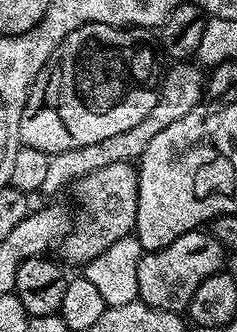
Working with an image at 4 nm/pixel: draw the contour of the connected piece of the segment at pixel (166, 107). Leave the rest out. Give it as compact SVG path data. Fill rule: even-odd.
M175 62L172 68L162 73L157 94L157 106L149 110L146 118L137 122L133 130L124 130L122 134L112 134L104 138L102 142L92 142L89 146L77 146L77 150L61 150L54 153L49 159L49 166L45 173L45 182L41 182L39 192L55 198L63 187L70 185L76 178L89 174L93 170L101 170L101 166L113 166L113 162L125 162L130 164L138 161L145 154L145 146L165 130L165 126L173 126L180 118L185 118L193 106L197 106L203 98L205 91L205 72L202 67L191 62ZM195 67L195 68L194 68ZM203 72L204 76L203 76Z

